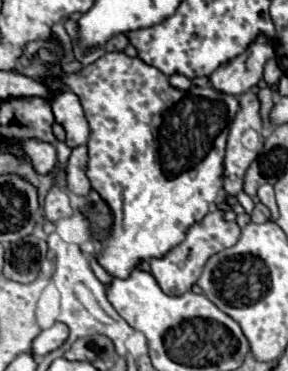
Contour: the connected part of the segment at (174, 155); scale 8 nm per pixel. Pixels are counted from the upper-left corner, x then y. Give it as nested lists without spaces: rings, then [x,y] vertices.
[[[37,41],[37,43],[29,43],[27,47],[27,57],[29,57],[29,65],[25,67],[23,75],[27,77],[33,77],[33,79],[53,79],[53,81],[59,81],[61,85],[65,85],[69,91],[73,91],[79,99],[81,99],[81,105],[85,109],[85,117],[89,121],[89,127],[91,127],[91,135],[89,135],[89,167],[87,167],[87,177],[91,181],[91,187],[93,191],[97,191],[101,195],[101,199],[109,205],[111,209],[111,215],[113,215],[113,225],[111,225],[111,235],[105,239],[105,245],[101,245],[101,249],[97,251],[97,261],[99,265],[111,275],[111,277],[117,277],[117,279],[127,279],[131,275],[131,271],[135,267],[139,267],[141,261],[149,261],[153,257],[165,257],[167,251],[171,251],[177,243],[181,243],[185,239],[185,231],[197,223],[197,219],[201,219],[201,215],[207,215],[207,211],[213,207],[213,203],[217,201],[219,197],[219,191],[221,191],[221,163],[223,163],[223,157],[225,157],[225,141],[227,141],[227,135],[229,135],[229,123],[233,121],[233,115],[237,113],[237,97],[233,95],[221,95],[221,91],[213,91],[213,87],[191,87],[189,91],[177,91],[169,85],[169,79],[155,67],[143,63],[139,57],[129,57],[125,53],[105,53],[103,57],[99,57],[95,63],[83,67],[79,73],[73,73],[73,75],[67,75],[67,77],[57,77],[55,73],[51,73],[51,69],[39,61],[37,57],[37,51],[39,51],[39,45],[47,45],[45,41]]]

